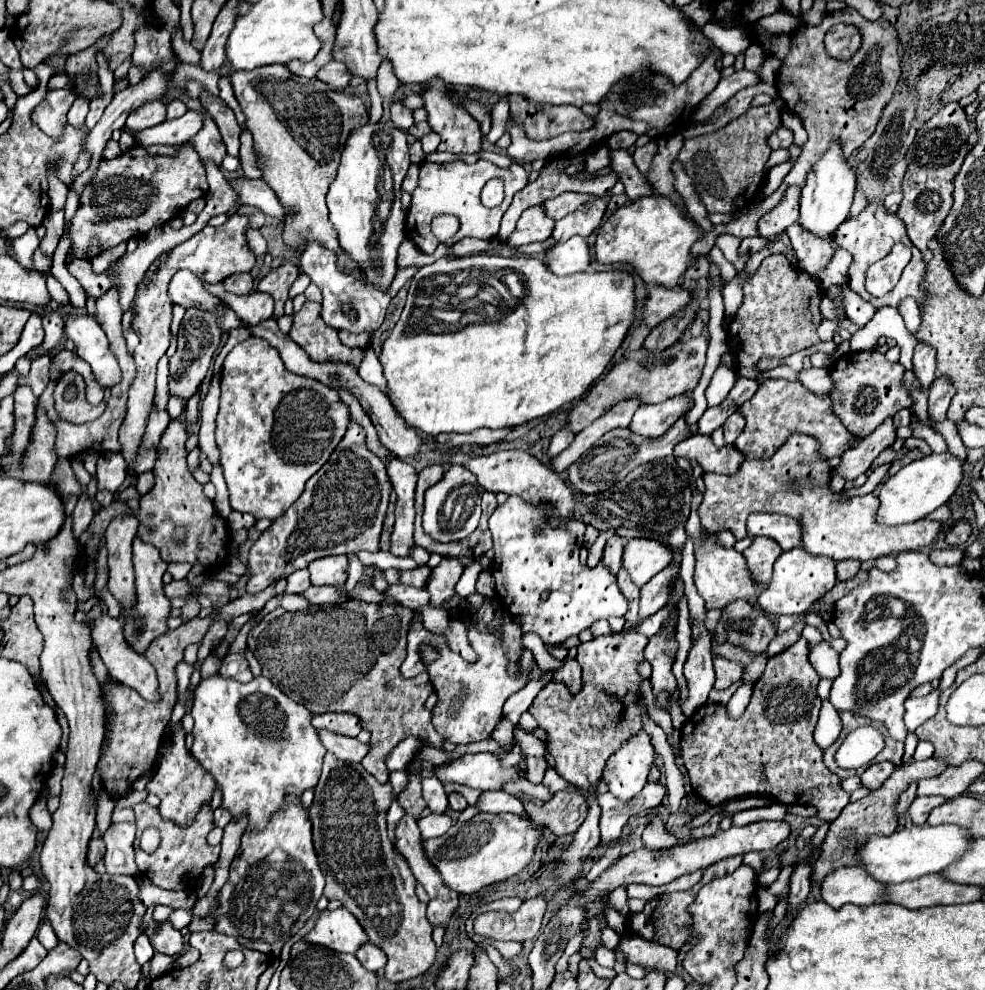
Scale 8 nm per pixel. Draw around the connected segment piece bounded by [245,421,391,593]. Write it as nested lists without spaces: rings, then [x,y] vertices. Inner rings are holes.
[[[351,421],[335,453],[307,481],[303,495],[253,543],[247,561],[247,593],[267,589],[277,579],[303,569],[319,557],[347,555],[361,549],[379,551],[389,497],[391,481],[385,463],[365,445],[365,431]]]

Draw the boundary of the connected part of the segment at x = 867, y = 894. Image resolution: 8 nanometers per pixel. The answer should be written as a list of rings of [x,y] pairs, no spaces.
[[[839,867],[821,883],[823,901],[839,909],[845,903],[873,905],[885,901],[887,885],[861,867]]]

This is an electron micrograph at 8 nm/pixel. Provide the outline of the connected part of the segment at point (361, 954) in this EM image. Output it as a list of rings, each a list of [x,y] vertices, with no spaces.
[[[365,943],[357,953],[355,953],[355,957],[361,961],[361,965],[365,967],[365,969],[369,969],[369,971],[381,971],[383,967],[385,967],[385,963],[387,963],[387,957],[385,957],[385,953],[379,949],[379,947],[375,947],[373,943]]]

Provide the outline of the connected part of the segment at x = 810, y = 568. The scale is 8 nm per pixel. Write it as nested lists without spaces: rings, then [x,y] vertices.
[[[795,547],[791,551],[785,551],[775,561],[775,573],[767,589],[759,595],[757,603],[775,613],[775,615],[791,615],[791,613],[803,613],[807,611],[817,599],[821,599],[827,591],[831,591],[837,583],[835,575],[835,561],[829,557],[817,557],[811,553],[805,553],[803,547]]]

